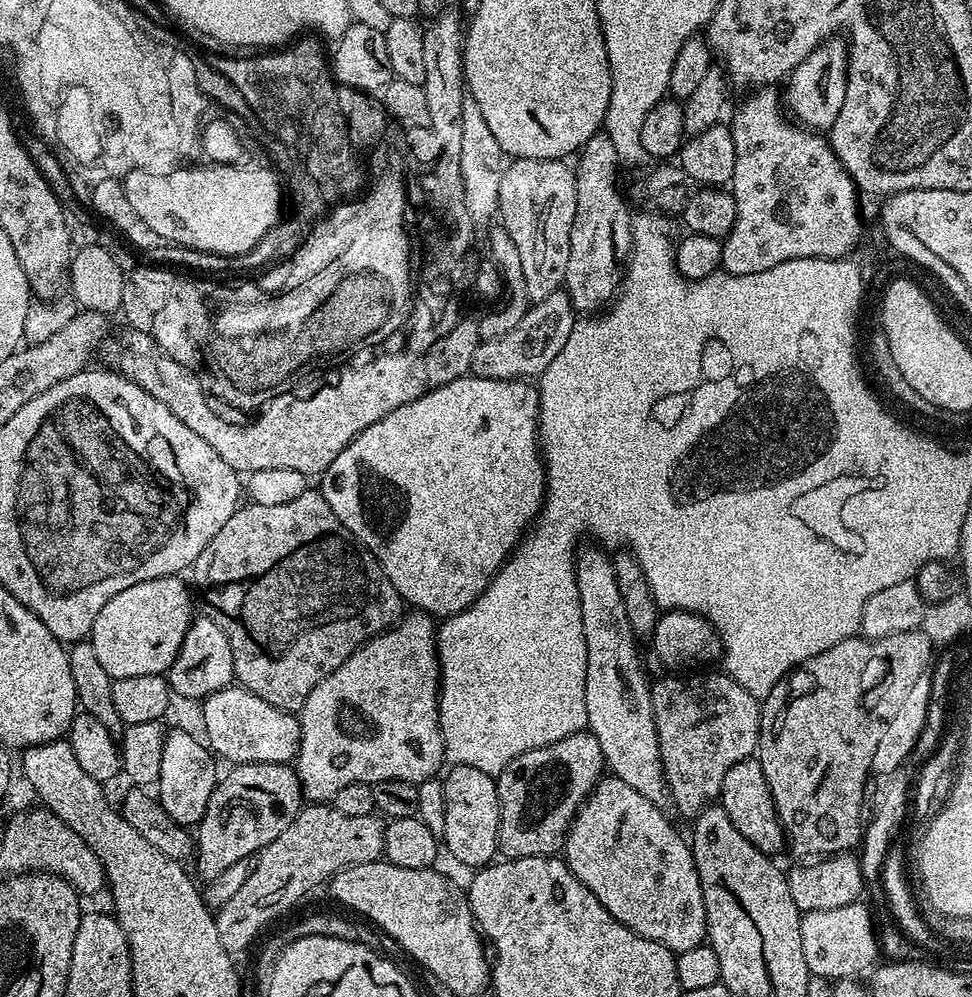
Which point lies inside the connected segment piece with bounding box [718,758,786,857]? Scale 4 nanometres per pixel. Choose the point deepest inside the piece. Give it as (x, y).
(745, 795)

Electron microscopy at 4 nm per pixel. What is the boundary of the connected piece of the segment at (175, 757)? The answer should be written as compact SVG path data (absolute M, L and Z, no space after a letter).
M176 728L165 735L158 799L174 822L183 826L199 824L202 814L206 814L206 802L210 802L210 794L216 788L216 764L218 765L217 757L205 741Z

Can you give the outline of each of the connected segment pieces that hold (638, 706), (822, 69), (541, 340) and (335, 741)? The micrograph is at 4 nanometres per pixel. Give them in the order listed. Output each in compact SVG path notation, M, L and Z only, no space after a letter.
M581 547L576 554L576 581L578 598L582 606L582 634L586 634L586 714L587 731L598 738L607 771L617 776L626 786L642 794L655 808L667 809L670 804L668 783L660 757L658 730L652 709L652 684L640 665L640 652L636 649L638 638L630 630L630 618L626 618L626 606L622 606L622 594L618 594L618 582L614 574L612 556L603 547Z
M829 38L787 77L786 108L791 119L809 130L831 130L842 110L842 102L846 102L847 81L848 45L843 39Z
M563 290L535 301L514 330L493 340L481 339L478 350L474 350L471 375L495 380L539 378L546 366L554 362L558 350L566 346L566 338L570 338L570 330L577 319L578 313Z
M412 610L409 613L409 616L408 613L401 615L400 619L387 632L381 632L380 635L372 637L365 644L356 648L354 654L350 654L350 658L346 658L346 662L342 662L342 666L338 666L338 670L334 670L326 678L322 678L322 682L318 682L318 686L314 690L310 690L306 702L301 706L298 713L300 749L296 755L294 767L300 779L301 793L309 801L330 802L338 794L338 790L342 790L342 786L350 786L350 782L373 785L387 780L401 780L418 785L424 780L433 779L445 767L444 739L440 729L440 659L436 649L438 624L427 612Z

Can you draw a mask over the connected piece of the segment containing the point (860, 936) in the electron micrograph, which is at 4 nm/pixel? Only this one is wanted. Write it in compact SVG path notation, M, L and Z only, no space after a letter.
M857 902L850 906L837 906L834 910L814 910L813 912L805 912L800 918L800 929L802 930L802 954L806 954L806 966L809 973L814 976L825 976L830 981L843 980L845 978L856 978L861 974L859 972L867 973L869 969L877 963L878 960L878 928L874 923L872 925L872 912L864 905L864 902Z

